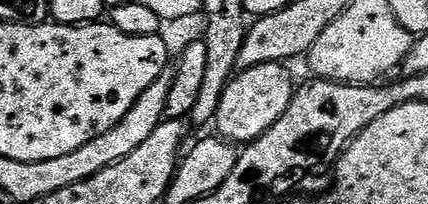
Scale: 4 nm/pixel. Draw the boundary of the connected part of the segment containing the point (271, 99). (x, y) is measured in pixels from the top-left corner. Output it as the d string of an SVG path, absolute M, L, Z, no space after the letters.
M283 63L259 64L233 75L222 94L214 121L215 131L223 139L247 146L262 134L266 134L266 130L270 130L270 126L274 126L278 118L282 118L286 106L290 106L294 91L294 83L292 84L284 68L287 67Z

